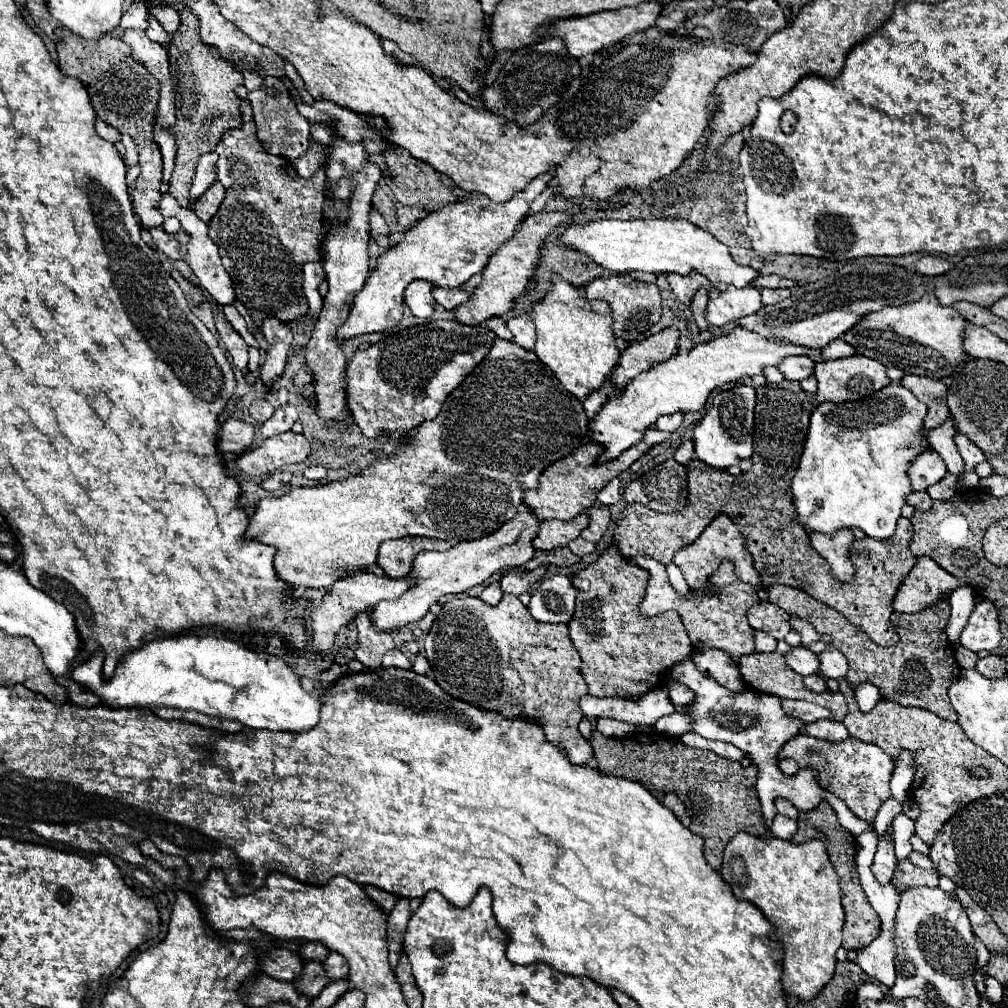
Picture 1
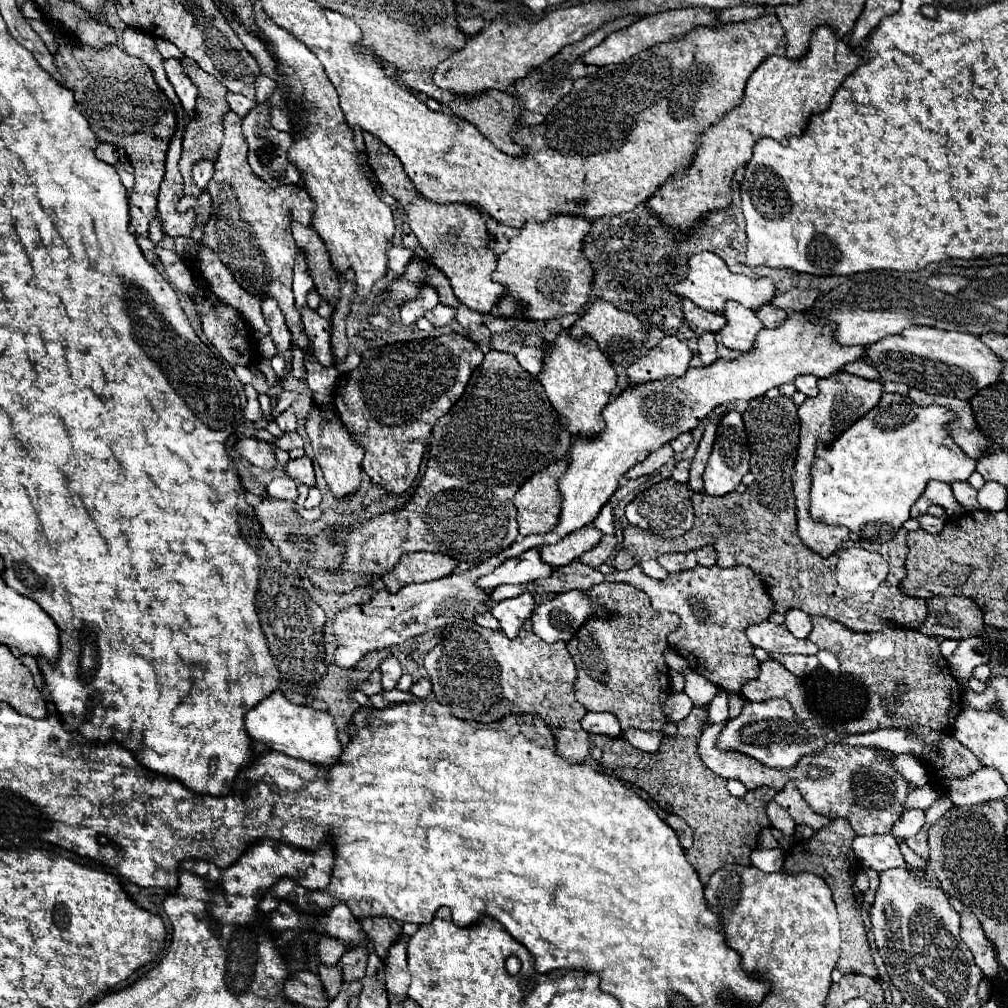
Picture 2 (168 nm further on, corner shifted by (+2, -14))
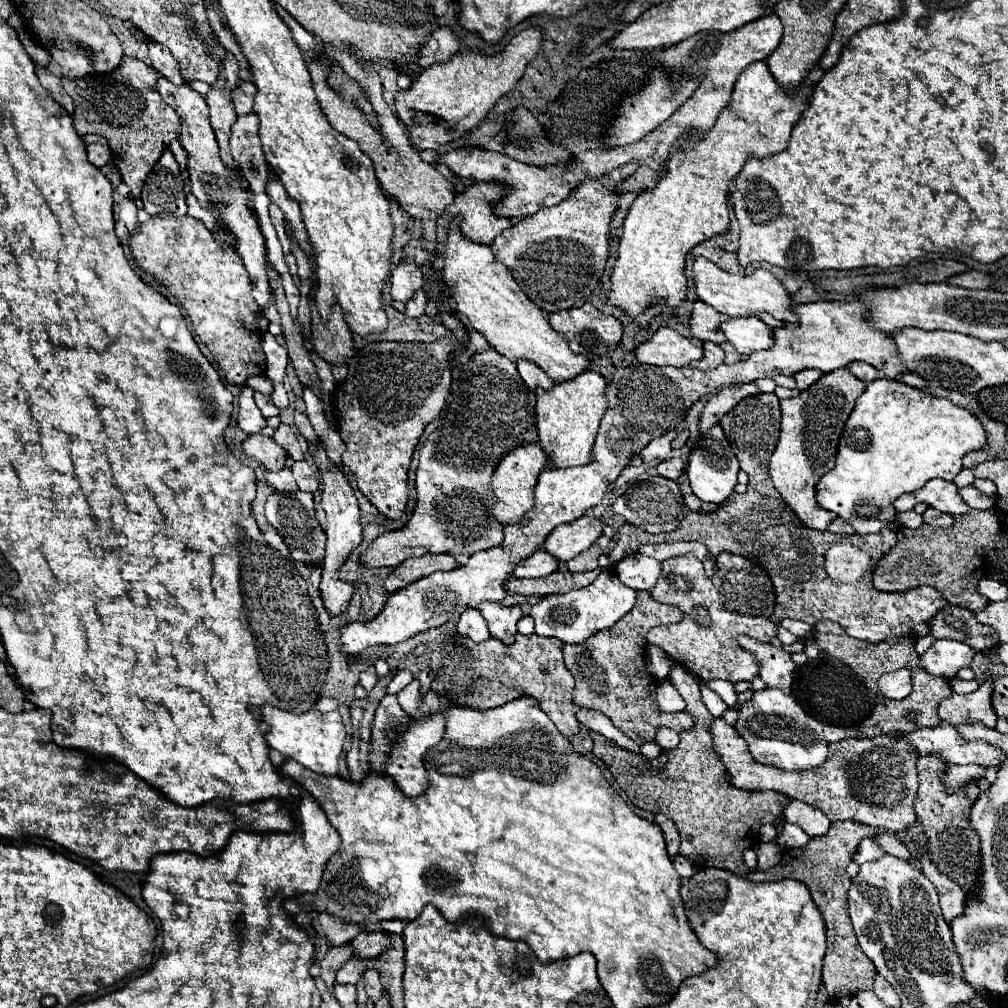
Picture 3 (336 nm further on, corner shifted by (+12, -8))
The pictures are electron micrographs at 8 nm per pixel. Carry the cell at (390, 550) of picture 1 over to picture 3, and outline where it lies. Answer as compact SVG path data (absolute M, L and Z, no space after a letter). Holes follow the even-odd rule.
M426 553L422 557L408 557L392 569L392 573L384 581L384 587L388 593L392 593L434 571L450 571L454 567L458 567L458 563L446 553Z

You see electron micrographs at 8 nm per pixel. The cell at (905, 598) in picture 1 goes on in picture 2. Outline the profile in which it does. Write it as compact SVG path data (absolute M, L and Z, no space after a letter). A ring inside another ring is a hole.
M932 597L928 603L928 617L920 631L926 635L940 635L944 639L968 639L984 633L982 611L966 597Z

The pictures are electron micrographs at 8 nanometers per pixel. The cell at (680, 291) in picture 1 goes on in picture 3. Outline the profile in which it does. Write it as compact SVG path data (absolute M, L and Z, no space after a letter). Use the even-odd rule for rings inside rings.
M696 301L694 303L694 311L690 315L690 333L692 337L696 337L698 341L714 341L714 343L724 343L726 337L720 331L720 323L726 321L728 317L724 317L722 313L718 313L716 309L712 309L710 305Z

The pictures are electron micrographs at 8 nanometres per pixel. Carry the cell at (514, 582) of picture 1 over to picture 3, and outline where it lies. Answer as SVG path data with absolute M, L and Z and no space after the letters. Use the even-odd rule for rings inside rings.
M482 603L480 611L482 611L484 619L488 621L490 635L504 641L506 645L510 645L516 635L516 623L522 617L520 605L506 607L500 603Z

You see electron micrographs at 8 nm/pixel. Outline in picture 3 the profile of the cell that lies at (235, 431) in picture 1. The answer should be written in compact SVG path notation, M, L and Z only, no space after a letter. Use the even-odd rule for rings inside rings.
M256 433L256 435L248 435L242 441L242 451L254 459L258 459L268 471L280 471L284 469L284 461L286 461L286 451L276 445L270 437Z

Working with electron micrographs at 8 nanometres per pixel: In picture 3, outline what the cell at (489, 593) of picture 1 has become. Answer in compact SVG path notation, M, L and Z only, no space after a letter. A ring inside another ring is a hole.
M474 607L466 609L460 615L456 631L462 633L462 635L468 635L472 641L486 641L486 637L490 635L488 633L488 625L486 625L480 609L474 609Z

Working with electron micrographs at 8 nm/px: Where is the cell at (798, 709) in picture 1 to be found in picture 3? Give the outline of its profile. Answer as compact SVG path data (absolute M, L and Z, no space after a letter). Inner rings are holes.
M942 721L936 727L920 727L912 733L898 735L910 743L918 755L934 755L946 763L968 765L978 763L984 767L996 767L1002 761L1002 753L988 743L964 741L952 725Z

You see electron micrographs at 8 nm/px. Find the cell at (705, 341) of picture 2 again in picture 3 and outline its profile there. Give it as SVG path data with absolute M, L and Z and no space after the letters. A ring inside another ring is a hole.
M704 341L702 343L702 349L704 349L704 357L692 363L698 369L712 369L712 367L724 363L724 351L720 349L720 345L716 345L712 341Z

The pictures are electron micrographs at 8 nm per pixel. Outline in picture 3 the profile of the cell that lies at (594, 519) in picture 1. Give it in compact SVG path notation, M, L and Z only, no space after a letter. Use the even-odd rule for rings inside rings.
M602 535L598 537L586 551L582 551L580 555L576 555L572 561L566 563L566 567L570 571L592 571L598 567L598 557L602 553L606 553L606 547L608 547L608 537Z

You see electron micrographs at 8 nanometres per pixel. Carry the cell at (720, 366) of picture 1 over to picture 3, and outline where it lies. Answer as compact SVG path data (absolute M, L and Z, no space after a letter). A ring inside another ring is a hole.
M818 301L818 303L806 303L806 305L794 305L794 313L798 315L798 323L786 323L780 329L772 329L772 339L774 345L770 349L764 351L756 351L750 357L734 363L734 365L718 365L714 369L702 371L696 367L650 367L650 365L630 365L630 367L618 367L612 381L606 387L606 397L608 397L608 409L600 421L600 429L596 435L596 443L592 449L592 461L588 465L582 467L566 467L566 469L556 469L556 467L546 467L546 471L542 471L542 475L538 477L538 485L536 485L536 505L530 513L526 513L526 517L518 523L518 525L508 525L506 529L506 537L498 547L492 547L488 551L480 551L474 553L470 557L470 561L466 565L460 565L452 571L434 571L426 577L422 577L420 581L410 583L404 589L398 589L394 593L388 595L382 611L370 619L370 621L352 621L340 627L340 653L342 655L356 655L362 653L364 649L372 647L372 645L396 645L400 641L410 639L412 635L438 627L442 623L460 617L460 613L468 607L478 607L482 601L494 601L500 603L506 593L502 589L502 585L512 577L512 569L518 561L522 561L524 557L532 555L538 547L542 547L544 539L548 537L548 533L552 529L556 529L560 523L570 523L578 517L582 517L590 507L596 507L608 485L612 481L618 479L620 471L636 457L640 455L640 451L656 437L678 429L678 417L680 421L686 419L688 409L704 395L710 393L718 393L722 387L726 385L736 385L736 383L752 383L760 377L774 377L778 373L782 375L794 375L798 371L804 369L818 369L822 373L830 373L836 371L840 367L846 367L850 361L864 361L870 363L872 367L880 369L884 375L888 375L888 379L894 379L896 375L904 373L904 365L902 361L896 357L896 347L892 345L890 335L880 333L876 329L870 329L864 323L864 305L856 303L856 301Z

